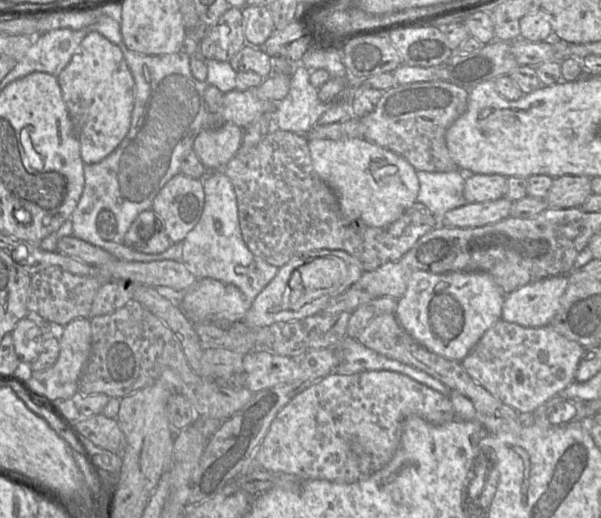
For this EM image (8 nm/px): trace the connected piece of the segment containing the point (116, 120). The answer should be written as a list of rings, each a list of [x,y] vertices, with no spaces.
[[[99,32],[89,33],[58,76],[64,102],[80,142],[84,164],[95,164],[112,153],[129,132],[134,108],[134,78],[121,49]]]

